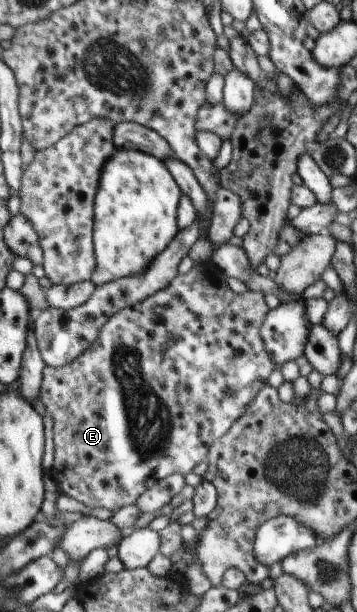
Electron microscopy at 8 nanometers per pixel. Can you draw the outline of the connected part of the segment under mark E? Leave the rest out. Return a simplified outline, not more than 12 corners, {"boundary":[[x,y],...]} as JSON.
{"boundary":[[201,263],[43,368],[90,510],[206,459],[276,363]]}

